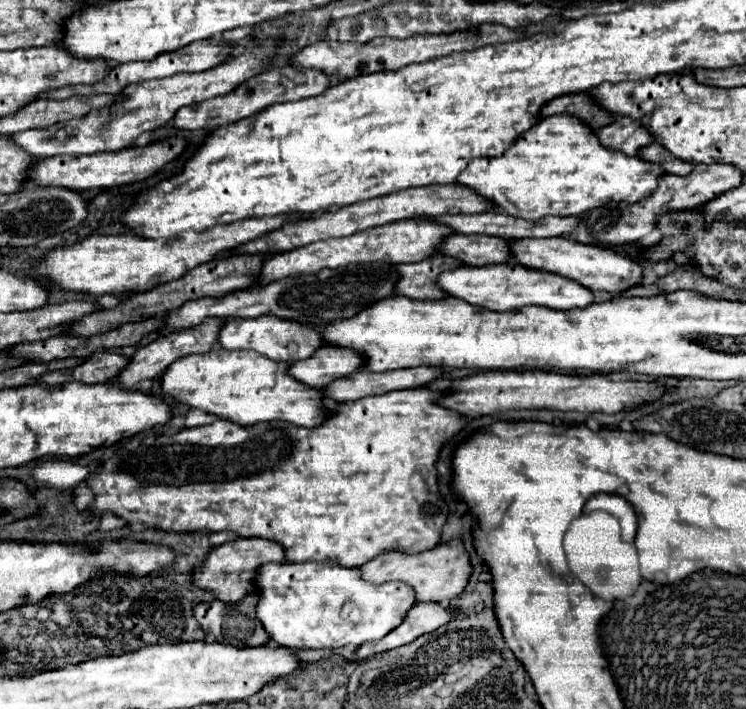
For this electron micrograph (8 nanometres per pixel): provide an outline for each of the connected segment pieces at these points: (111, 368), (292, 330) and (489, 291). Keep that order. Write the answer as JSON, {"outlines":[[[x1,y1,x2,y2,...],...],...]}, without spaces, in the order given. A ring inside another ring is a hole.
{"outlines":[[[96,351,90,359,86,359,86,363,78,365,72,371,66,371,66,375,60,371,52,371,52,373,44,373,38,381,48,383,48,385,56,385,60,381,106,383,106,379,114,379,114,375,118,375,118,371,122,371,122,367,126,367,126,363,130,363,130,359,124,355]],[[264,315,258,319,230,319,220,331,220,345,228,351,252,349,274,361,300,361,300,359,308,359,316,349,326,345,326,341,322,339,320,331,308,325,290,319,278,319,276,315,270,317]],[[504,263,504,265,486,265,486,267,458,267,452,271,444,271,438,277,438,285,452,297,464,299,472,305,492,309,492,311,510,311,526,305,540,305,548,309,574,309,586,307,594,303,594,293,586,291,580,283,572,279,562,279,560,275,546,275,546,271,530,271,530,267,522,267,520,263]]]}

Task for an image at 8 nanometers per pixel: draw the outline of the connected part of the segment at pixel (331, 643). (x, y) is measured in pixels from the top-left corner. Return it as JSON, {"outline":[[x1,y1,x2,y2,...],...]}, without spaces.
{"outline":[[334,561,322,563,266,563,258,571,258,619,272,635,272,639,290,649,338,649,348,643,362,645,366,641,378,641,388,631,398,627,408,611,418,603,414,589,402,581,390,581,384,585,372,585,362,579,360,569,348,569]]}

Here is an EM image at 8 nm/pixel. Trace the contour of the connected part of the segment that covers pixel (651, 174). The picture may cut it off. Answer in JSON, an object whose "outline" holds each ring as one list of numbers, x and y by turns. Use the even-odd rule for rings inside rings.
{"outline":[[552,115,542,119,538,125,534,125,524,137,520,137,502,157,494,159,472,159,466,167,466,171,458,177,458,183,472,187,480,195,488,197,496,209,508,215,516,215,522,219,540,219,544,215,580,215,586,213,594,207,606,205,610,201,626,201,626,203,636,203,654,193,654,187,658,179,666,175,664,167,658,163,648,163,640,159,638,155,630,157,618,151,606,149,596,133,576,115]]}

